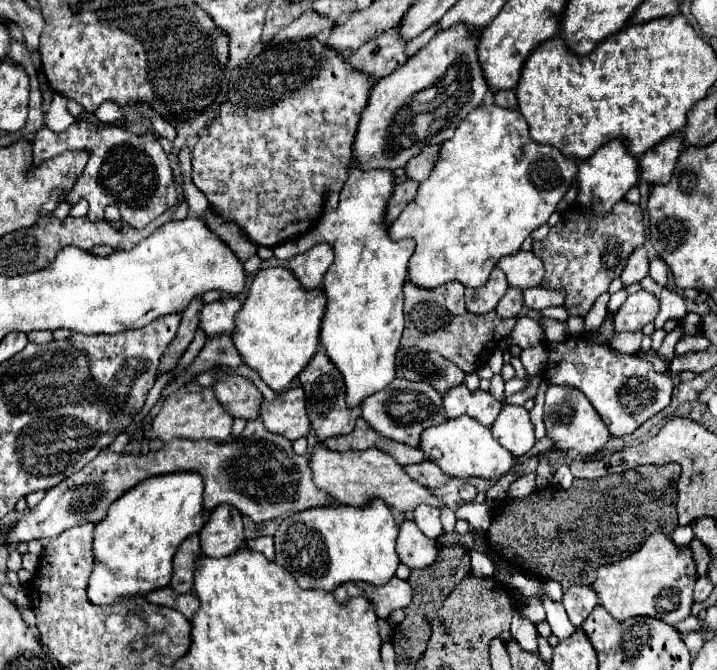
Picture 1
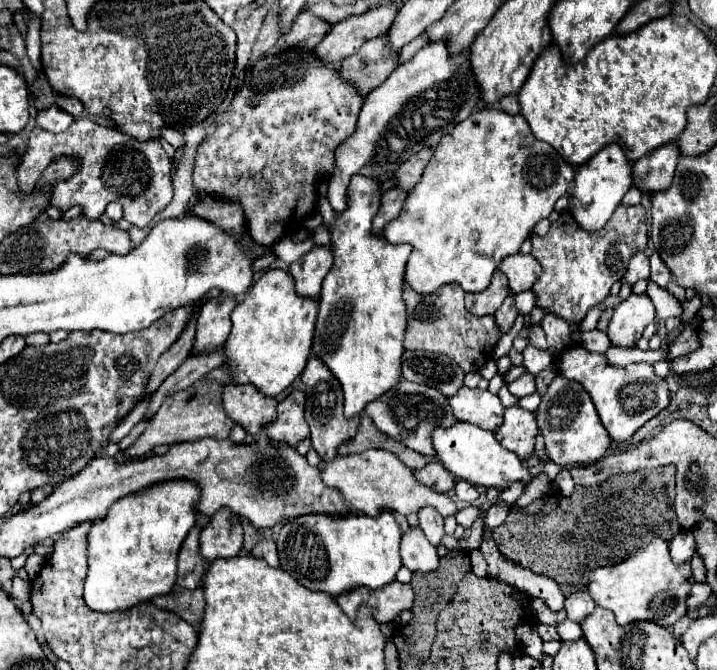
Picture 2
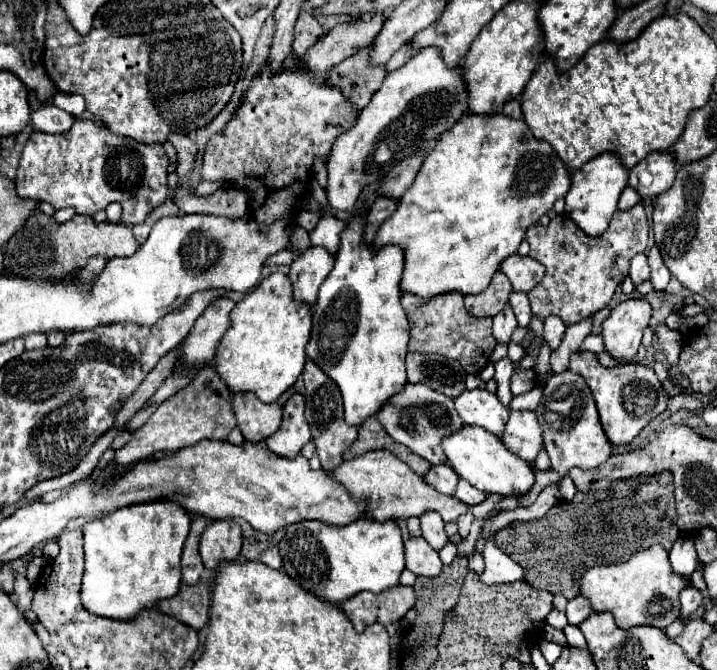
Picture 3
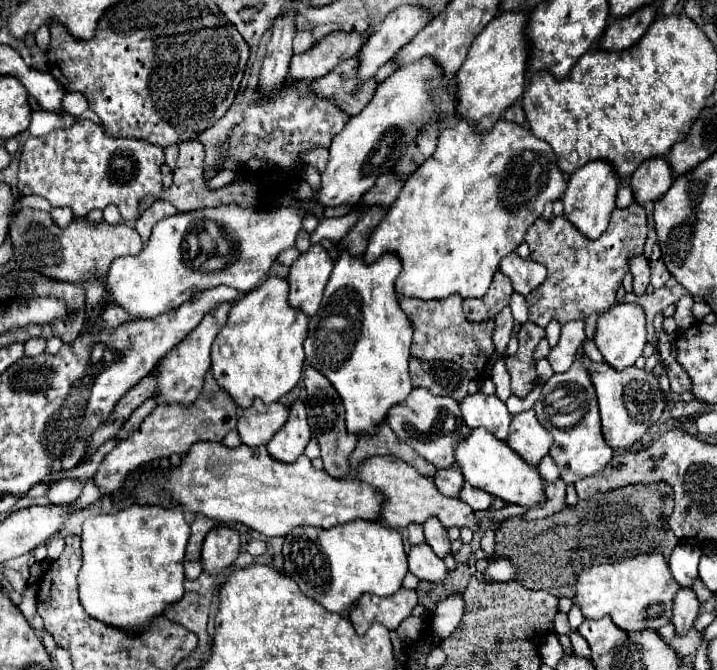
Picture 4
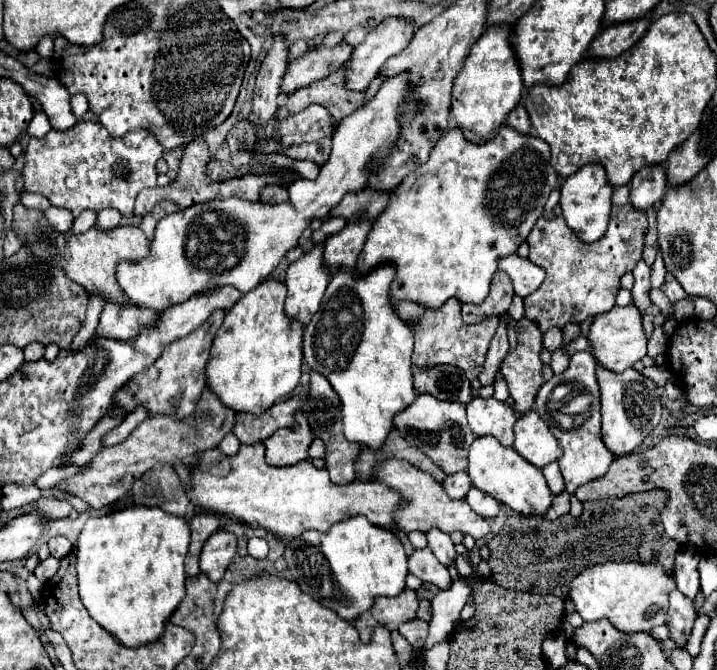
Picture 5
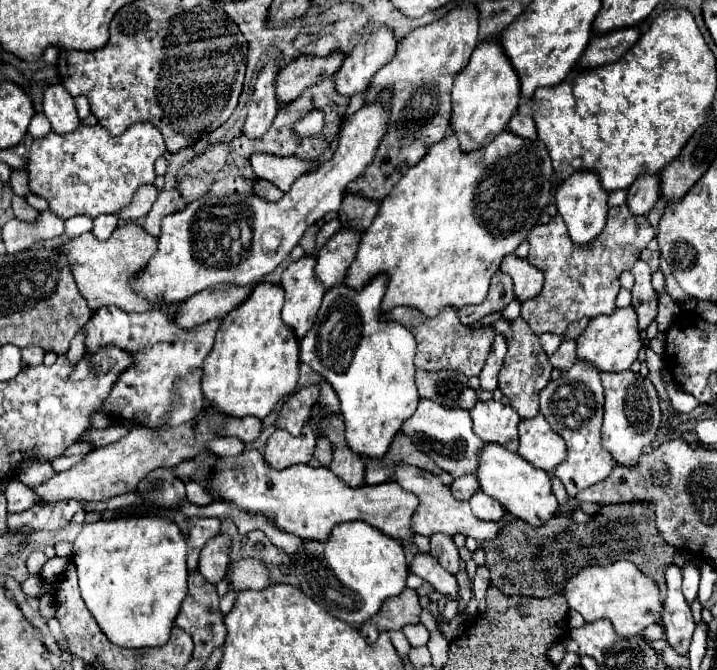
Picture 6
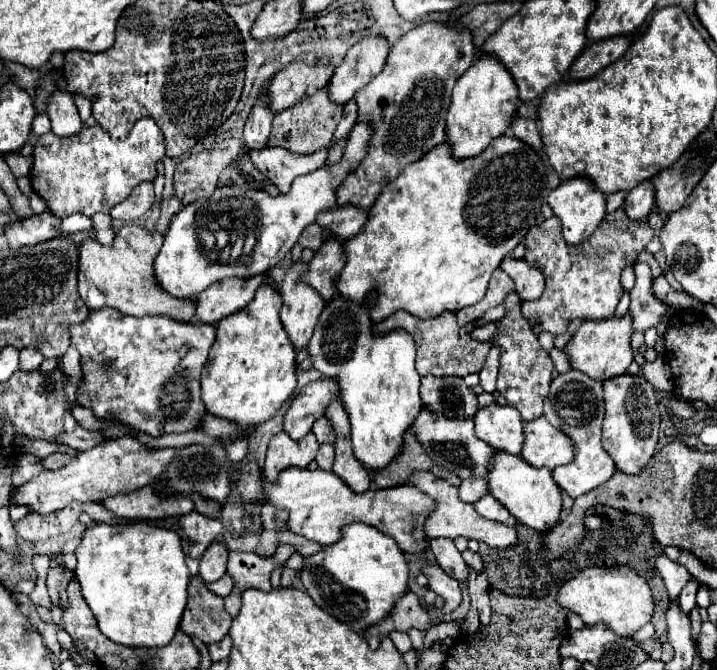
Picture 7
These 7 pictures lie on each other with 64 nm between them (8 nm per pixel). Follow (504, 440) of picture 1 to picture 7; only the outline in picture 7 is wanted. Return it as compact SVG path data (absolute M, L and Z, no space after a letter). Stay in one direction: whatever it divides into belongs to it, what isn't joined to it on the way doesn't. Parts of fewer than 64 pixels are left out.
M536 418L524 424L524 446L520 456L536 466L536 468L550 468L554 470L560 464L568 464L574 458L572 442L546 418Z

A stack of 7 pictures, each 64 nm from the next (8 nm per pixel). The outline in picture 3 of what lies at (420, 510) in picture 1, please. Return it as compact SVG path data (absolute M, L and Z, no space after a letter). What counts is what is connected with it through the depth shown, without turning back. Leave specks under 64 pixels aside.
M430 510L428 514L420 516L420 522L422 522L422 536L426 538L426 542L434 550L440 550L448 542L448 536L444 532L444 520L440 518L440 514Z

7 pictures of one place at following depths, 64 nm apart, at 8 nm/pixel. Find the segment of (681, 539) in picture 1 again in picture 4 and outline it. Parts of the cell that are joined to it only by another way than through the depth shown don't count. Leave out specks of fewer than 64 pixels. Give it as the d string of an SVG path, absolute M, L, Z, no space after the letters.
M678 542L670 556L670 570L682 588L690 588L698 576L700 548L694 542Z

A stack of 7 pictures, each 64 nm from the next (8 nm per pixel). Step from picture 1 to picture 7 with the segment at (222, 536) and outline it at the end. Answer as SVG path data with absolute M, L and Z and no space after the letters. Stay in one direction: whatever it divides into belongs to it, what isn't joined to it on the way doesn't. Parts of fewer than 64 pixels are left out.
M220 540L212 542L200 558L200 576L204 578L204 582L220 580L226 574L226 560L228 560L228 546Z

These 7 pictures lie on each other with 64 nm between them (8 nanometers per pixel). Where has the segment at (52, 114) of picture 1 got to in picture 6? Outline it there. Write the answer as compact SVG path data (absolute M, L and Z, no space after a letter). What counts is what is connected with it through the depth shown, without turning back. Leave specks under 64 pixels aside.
M36 114L36 116L32 118L32 122L30 122L28 134L30 134L32 138L42 138L42 136L46 136L48 132L50 132L50 122L48 122L48 118L46 118L44 114Z

